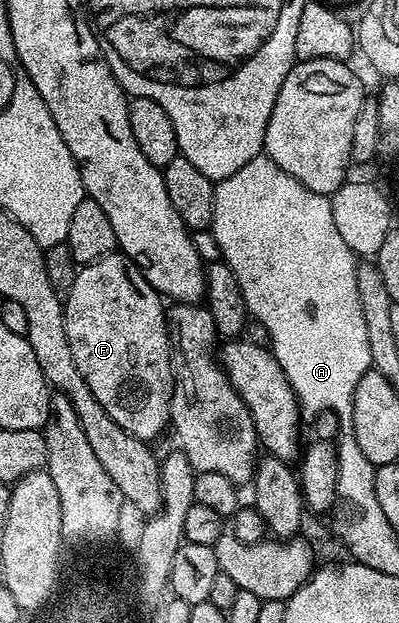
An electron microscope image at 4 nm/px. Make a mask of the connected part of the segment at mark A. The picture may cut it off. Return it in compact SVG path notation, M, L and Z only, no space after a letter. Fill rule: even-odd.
M267 155L250 159L246 167L238 167L234 175L215 182L215 186L210 228L221 258L238 279L251 320L268 332L267 344L294 391L301 414L329 412L340 419L351 418L354 387L372 368L372 360L358 300L358 258L334 227L331 200L298 183L294 175L282 171Z

